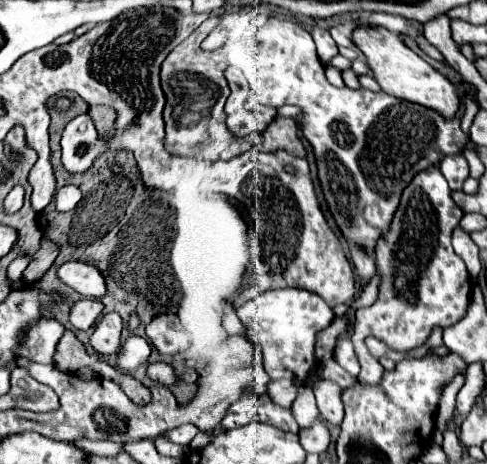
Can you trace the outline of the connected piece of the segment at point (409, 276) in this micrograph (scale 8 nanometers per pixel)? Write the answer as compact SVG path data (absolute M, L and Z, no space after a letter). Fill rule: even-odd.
M437 167L417 173L413 181L405 187L401 205L391 223L391 231L377 243L375 263L377 263L377 271L383 277L383 283L379 287L379 297L371 307L357 309L355 313L351 341L355 345L355 353L361 363L359 381L367 381L367 385L375 385L375 381L379 381L379 377L383 377L385 373L383 365L376 365L374 358L368 358L365 337L373 335L385 341L395 351L411 351L423 345L435 327L447 329L447 325L455 325L455 321L461 321L467 315L467 305L471 297L469 273L463 259L453 251L453 245L451 245L453 229L459 225L461 217L463 217L463 211L455 205L455 201L451 201L451 189Z

